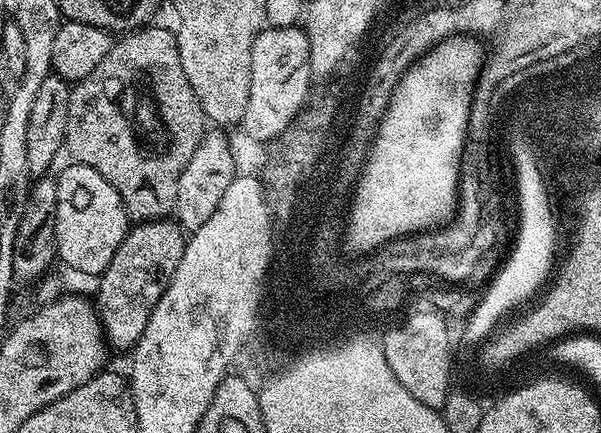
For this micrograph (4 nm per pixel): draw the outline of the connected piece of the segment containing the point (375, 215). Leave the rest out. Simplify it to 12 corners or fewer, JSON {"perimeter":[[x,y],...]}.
{"perimeter":[[471,35],[401,78],[351,193],[346,232],[381,245],[457,207]]}

